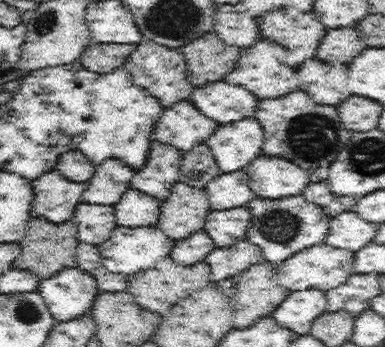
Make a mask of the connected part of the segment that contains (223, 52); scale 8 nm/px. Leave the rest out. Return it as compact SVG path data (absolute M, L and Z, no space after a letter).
M217 34L201 36L181 51L187 59L189 81L196 88L221 82L237 68L240 46L227 44Z

